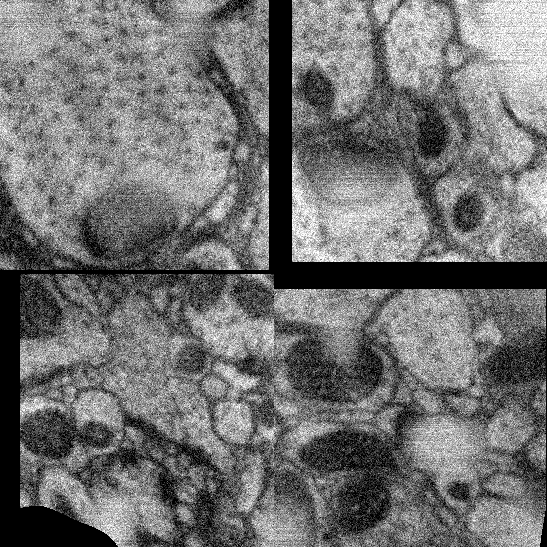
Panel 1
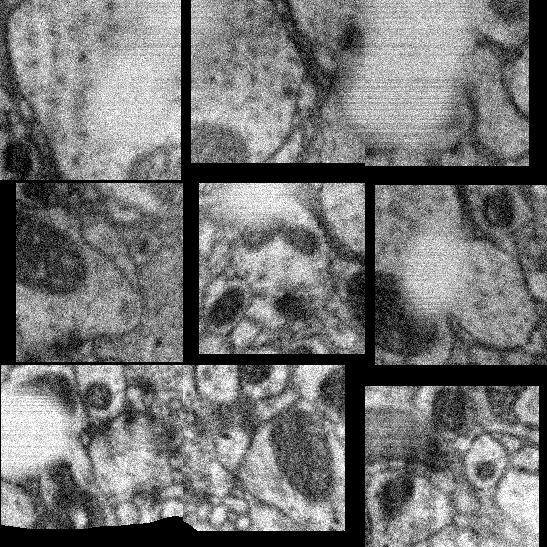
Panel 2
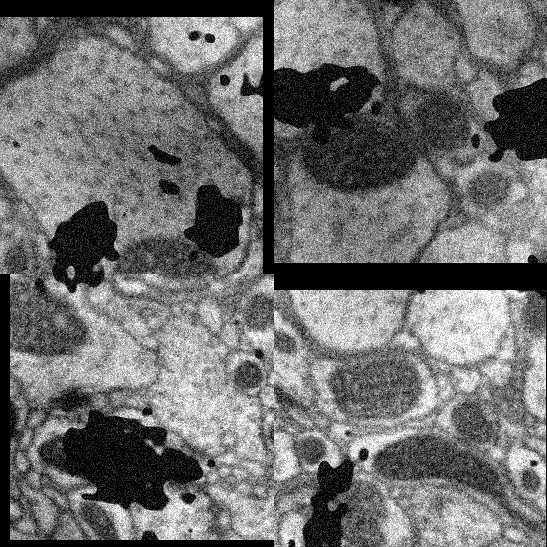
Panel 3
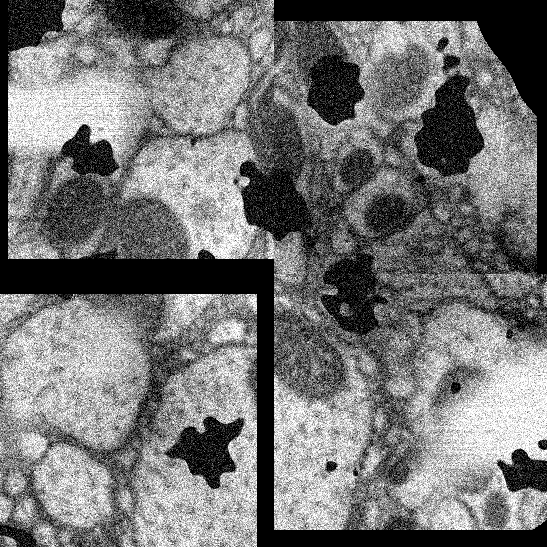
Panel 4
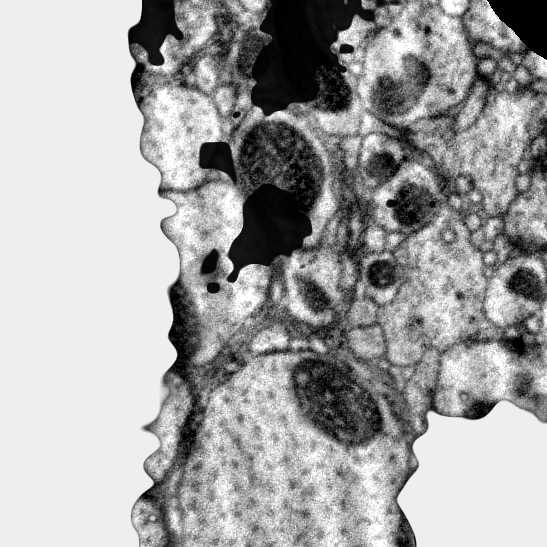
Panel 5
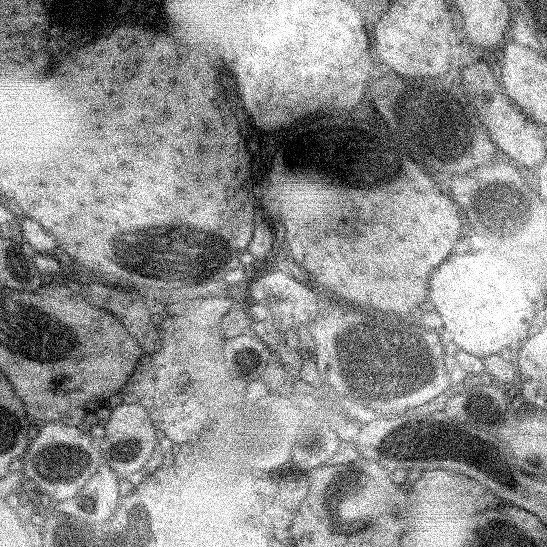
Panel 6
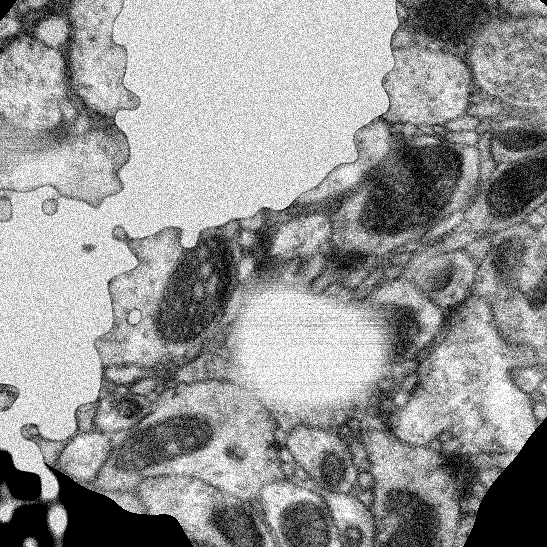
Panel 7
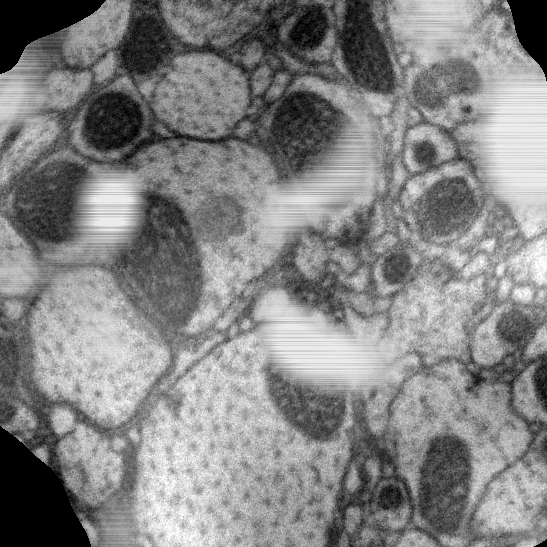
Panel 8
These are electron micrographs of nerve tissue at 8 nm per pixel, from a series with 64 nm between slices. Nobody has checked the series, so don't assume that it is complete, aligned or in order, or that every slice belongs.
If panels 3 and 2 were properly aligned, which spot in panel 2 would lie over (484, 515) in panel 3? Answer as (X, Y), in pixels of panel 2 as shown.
(437, 502)

